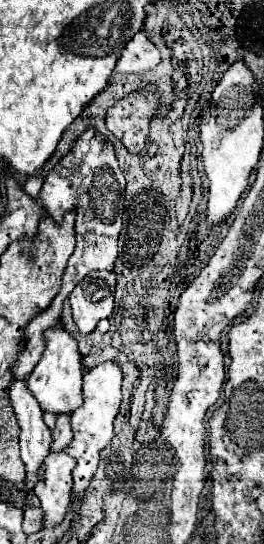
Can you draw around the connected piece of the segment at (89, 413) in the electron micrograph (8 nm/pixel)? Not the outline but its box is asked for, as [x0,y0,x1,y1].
[67,362,123,506]

